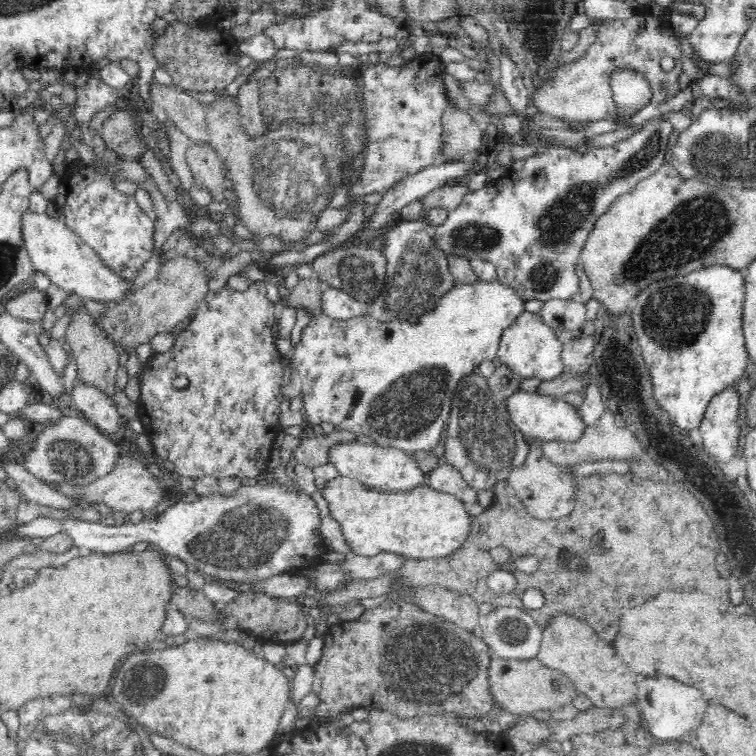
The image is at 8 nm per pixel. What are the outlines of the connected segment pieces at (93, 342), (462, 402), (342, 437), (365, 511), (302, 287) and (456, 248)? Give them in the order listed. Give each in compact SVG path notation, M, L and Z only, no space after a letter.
M68 293L64 298L64 308L72 310L70 324L66 328L66 335L62 341L71 347L77 364L77 381L96 384L108 395L114 396L114 384L116 384L116 370L118 367L118 351L115 350L115 342L108 337L104 327L98 325L98 319L93 317L88 308L84 306L84 297L74 293Z
M473 371L466 373L453 390L450 408L448 422L444 425L444 440L446 441L443 457L446 458L446 462L462 473L468 486L477 491L491 489L497 481L507 480L509 470L525 461L530 450L526 443L524 444L520 432L518 432L518 438L520 438L522 446L520 446L520 442L514 439L514 428L511 428L512 422L509 419L504 402L502 402L502 398L494 395L492 389L488 387L486 377Z
M335 429L329 435L304 438L294 450L291 451L292 464L302 464L308 468L327 464L328 449L337 442L352 442L358 438L354 431Z
M338 475L328 482L322 496L328 502L330 516L338 522L352 554L374 556L380 552L396 552L407 559L442 558L457 551L472 532L472 516L468 514L460 494L450 494L430 486L428 482L418 483L403 491L381 491L367 484Z
M315 275L310 278L299 279L296 286L290 291L290 295L286 296L279 304L279 308L295 308L303 309L312 317L322 312L321 310L321 294L323 283Z
M662 117L652 118L625 140L608 147L571 149L548 146L544 152L523 160L520 170L508 171L498 184L485 185L468 191L460 206L448 212L444 224L432 228L436 247L444 254L460 255L467 259L482 259L496 266L498 281L514 287L524 300L568 300L580 292L578 270L582 266L582 250L600 216L607 214L612 202L628 192L639 180L651 175L664 164L668 141L674 128Z

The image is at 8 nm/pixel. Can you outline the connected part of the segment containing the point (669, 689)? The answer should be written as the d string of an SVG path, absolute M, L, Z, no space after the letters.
M646 678L638 686L637 692L637 700L640 702L637 705L642 708L640 717L644 718L642 722L656 740L680 738L696 730L708 706L708 702L702 698L702 692L698 688L688 686L684 682L676 682L672 678Z

